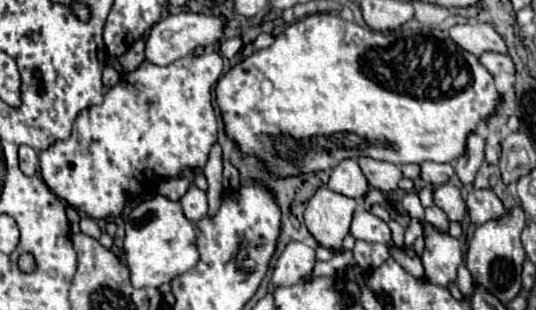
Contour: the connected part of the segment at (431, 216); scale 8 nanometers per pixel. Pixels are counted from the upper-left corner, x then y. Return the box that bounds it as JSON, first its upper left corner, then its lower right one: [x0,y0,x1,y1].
[425,205,449,233]

